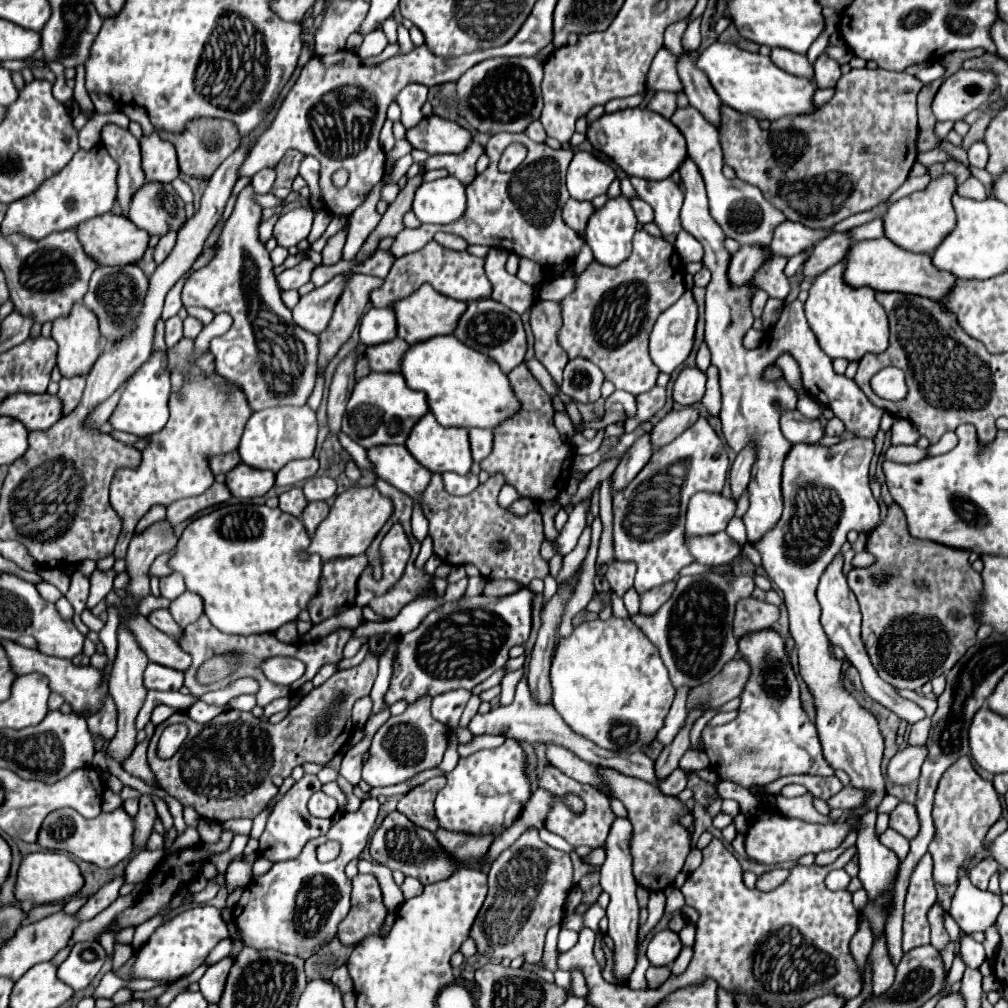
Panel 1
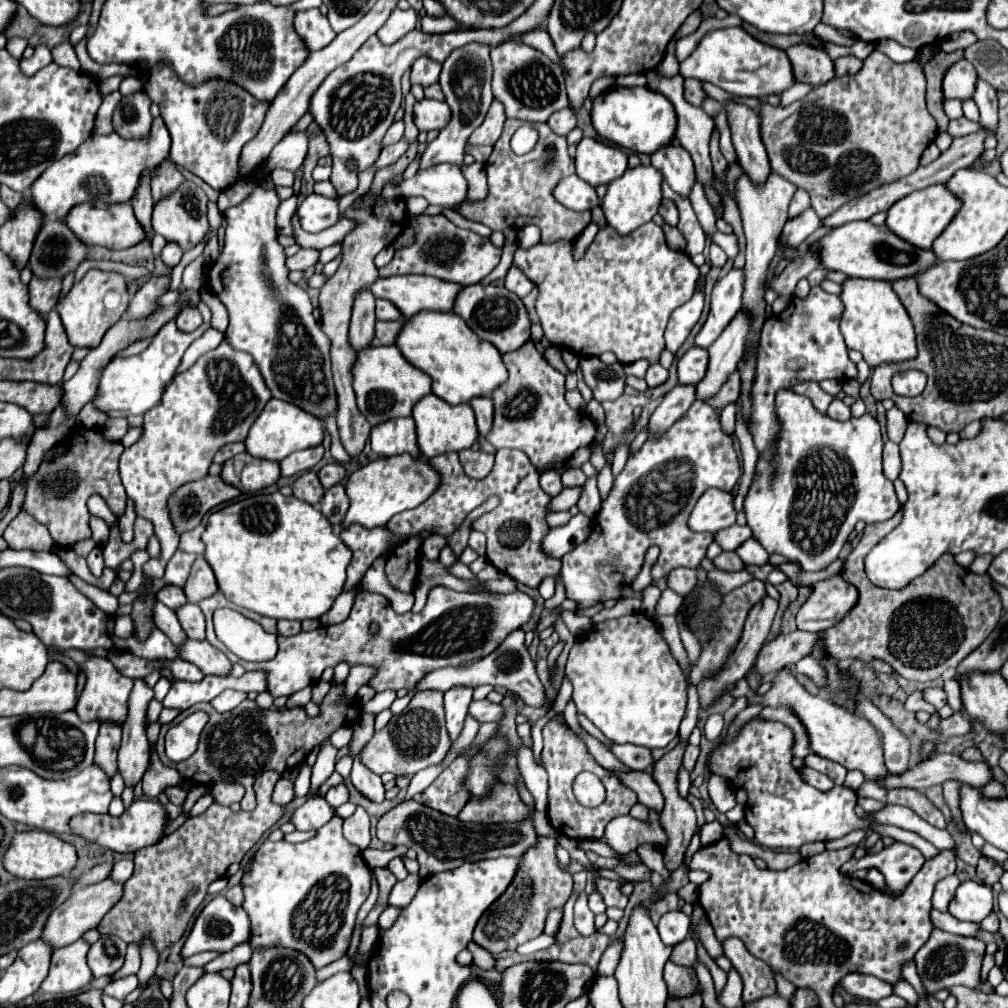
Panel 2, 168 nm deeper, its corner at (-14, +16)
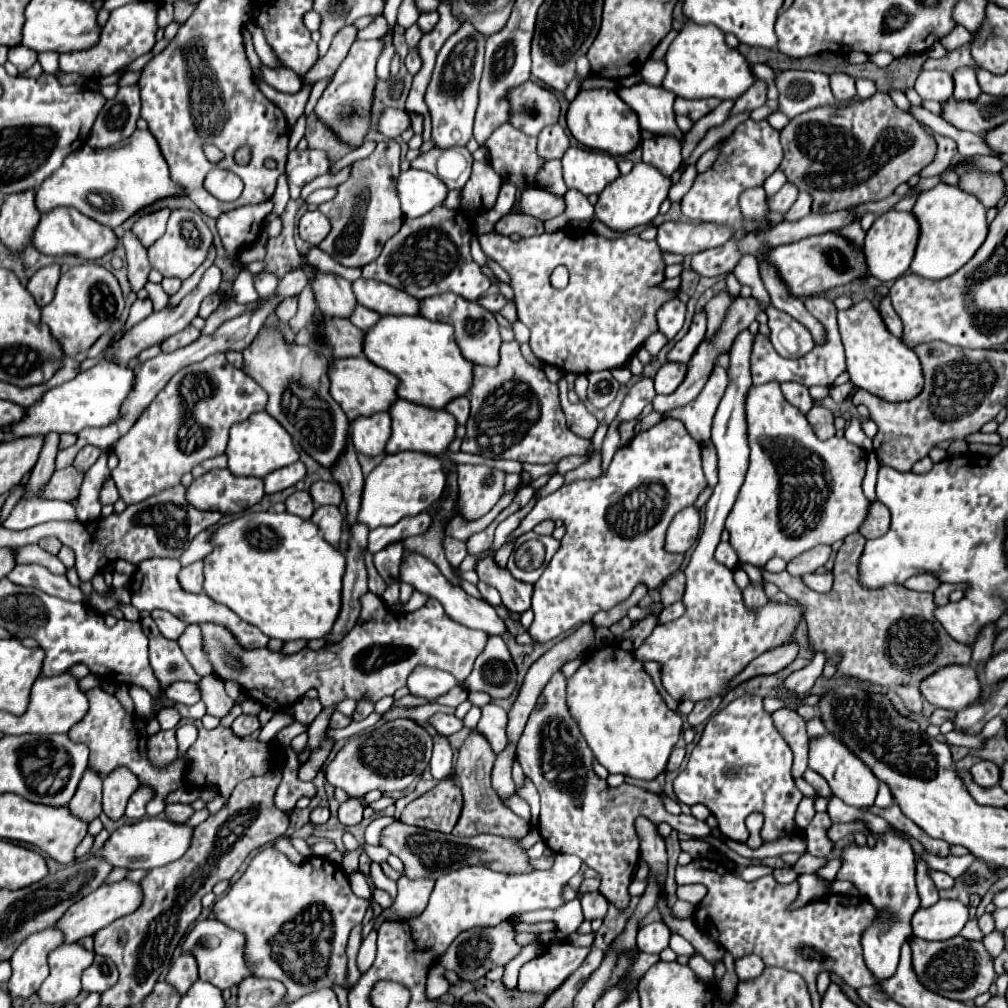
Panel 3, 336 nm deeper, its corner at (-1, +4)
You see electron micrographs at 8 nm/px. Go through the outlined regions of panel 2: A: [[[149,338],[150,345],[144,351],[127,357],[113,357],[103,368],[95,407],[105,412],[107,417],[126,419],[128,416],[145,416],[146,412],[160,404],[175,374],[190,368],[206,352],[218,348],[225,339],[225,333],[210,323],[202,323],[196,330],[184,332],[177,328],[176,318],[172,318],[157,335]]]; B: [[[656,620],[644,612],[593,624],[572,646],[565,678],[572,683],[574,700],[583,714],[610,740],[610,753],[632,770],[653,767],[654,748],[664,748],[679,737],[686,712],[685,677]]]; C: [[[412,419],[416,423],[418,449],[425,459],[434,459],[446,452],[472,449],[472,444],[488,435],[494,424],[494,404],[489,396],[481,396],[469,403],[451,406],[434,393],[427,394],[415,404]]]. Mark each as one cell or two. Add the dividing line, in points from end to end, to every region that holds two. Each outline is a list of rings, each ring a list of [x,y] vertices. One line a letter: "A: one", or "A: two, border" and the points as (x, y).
A: two, border (211, 327), (208, 327), (189, 344), (181, 357), (177, 372)
B: two, border (610, 741), (635, 743), (648, 747), (651, 750)
C: two, border (469, 402), (474, 417), (479, 432)

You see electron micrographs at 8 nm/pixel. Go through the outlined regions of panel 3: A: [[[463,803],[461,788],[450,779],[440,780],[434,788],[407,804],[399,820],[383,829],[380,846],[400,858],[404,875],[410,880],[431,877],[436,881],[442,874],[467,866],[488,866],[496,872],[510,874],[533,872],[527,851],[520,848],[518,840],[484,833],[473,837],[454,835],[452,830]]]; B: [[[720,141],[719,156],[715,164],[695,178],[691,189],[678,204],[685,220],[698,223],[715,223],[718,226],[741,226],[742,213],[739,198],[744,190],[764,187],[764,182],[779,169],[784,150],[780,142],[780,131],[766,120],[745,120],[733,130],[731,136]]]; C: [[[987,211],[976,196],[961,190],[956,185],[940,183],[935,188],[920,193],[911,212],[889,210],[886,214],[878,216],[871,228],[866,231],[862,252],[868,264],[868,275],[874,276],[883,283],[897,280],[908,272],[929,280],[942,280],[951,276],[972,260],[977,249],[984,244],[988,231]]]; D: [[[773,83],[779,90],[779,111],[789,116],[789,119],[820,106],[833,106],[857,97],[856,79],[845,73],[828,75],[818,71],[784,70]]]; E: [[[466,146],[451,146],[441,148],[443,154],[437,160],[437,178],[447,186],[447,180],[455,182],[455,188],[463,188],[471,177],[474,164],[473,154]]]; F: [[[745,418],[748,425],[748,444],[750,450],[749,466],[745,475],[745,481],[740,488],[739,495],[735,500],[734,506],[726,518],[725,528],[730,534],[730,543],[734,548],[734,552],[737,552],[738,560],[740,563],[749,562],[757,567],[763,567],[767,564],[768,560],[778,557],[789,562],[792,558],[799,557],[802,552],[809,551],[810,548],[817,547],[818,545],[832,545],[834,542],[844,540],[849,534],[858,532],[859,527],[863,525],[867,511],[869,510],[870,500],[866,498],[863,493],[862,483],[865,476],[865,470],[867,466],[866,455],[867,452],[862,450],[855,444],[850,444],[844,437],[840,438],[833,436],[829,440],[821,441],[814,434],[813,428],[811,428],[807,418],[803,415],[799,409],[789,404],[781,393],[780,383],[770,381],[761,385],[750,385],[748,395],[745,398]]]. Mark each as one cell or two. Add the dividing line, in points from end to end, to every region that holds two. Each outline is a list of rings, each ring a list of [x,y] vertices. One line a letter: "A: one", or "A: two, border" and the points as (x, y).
A: two, border (399, 820), (425, 829), (451, 833)
B: one
C: two, border (911, 212), (919, 225), (919, 237), (908, 267), (909, 271)
D: two, border (829, 75), (829, 87), (838, 103)
E: one
F: one

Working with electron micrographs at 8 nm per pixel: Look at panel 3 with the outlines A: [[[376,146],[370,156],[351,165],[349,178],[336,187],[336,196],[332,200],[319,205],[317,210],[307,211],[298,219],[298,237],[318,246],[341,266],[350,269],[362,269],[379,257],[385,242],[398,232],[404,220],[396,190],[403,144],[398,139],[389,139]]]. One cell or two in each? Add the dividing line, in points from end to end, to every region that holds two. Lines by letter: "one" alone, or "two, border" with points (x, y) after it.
A: two, border (318, 208), (330, 224), (328, 233), (318, 245)

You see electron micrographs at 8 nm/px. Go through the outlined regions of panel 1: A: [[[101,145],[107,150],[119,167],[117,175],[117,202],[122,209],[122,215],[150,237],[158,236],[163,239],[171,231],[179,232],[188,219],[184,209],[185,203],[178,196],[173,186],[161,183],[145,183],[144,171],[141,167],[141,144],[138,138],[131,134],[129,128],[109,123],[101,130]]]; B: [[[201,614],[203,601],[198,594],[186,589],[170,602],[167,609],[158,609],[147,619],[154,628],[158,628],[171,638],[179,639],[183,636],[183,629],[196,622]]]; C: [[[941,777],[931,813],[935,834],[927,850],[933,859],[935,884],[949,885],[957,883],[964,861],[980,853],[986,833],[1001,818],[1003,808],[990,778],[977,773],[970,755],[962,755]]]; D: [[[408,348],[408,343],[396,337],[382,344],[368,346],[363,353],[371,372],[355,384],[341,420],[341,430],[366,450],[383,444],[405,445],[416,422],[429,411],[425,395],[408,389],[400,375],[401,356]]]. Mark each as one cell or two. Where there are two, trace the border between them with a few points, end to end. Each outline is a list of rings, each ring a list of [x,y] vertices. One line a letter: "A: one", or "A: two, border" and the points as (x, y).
A: two, border (145, 183), (131, 197), (128, 209), (129, 216)
B: two, border (168, 609), (173, 619), (183, 628)
C: one
D: two, border (371, 371), (385, 371), (399, 371)

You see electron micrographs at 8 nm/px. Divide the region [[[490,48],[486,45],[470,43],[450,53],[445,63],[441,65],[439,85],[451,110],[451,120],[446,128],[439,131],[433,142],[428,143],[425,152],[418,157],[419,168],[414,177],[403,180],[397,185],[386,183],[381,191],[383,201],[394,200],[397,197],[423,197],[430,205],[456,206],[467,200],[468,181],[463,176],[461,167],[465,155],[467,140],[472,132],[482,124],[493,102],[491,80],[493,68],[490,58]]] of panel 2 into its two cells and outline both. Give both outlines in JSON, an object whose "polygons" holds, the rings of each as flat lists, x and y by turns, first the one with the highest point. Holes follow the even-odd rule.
{"polygons":[[[470,43,450,53,445,63,441,65,439,85,451,110,451,120,446,128,439,131,433,142,428,143,425,152,418,157,418,171,442,163,453,163,463,166,465,147,472,132,482,124,493,102,491,80,493,68,490,58,490,48,486,45]],[[442,163,418,171,414,177,397,185,386,183,381,192,383,201,422,196,430,205,456,206,467,200,468,181,463,176,461,166]]]}

